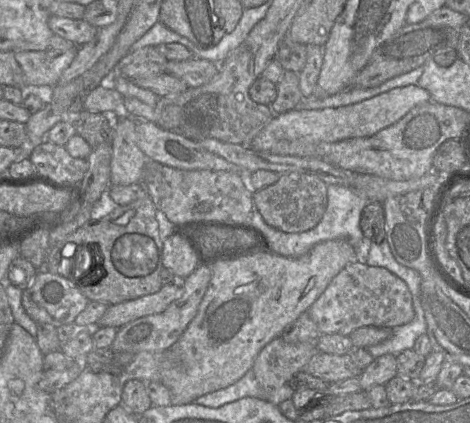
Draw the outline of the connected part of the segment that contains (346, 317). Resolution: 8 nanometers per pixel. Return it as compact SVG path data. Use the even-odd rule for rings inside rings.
M360 261L347 264L311 305L308 313L320 334L342 336L349 336L364 326L394 328L411 322L415 316L407 284L386 268Z

